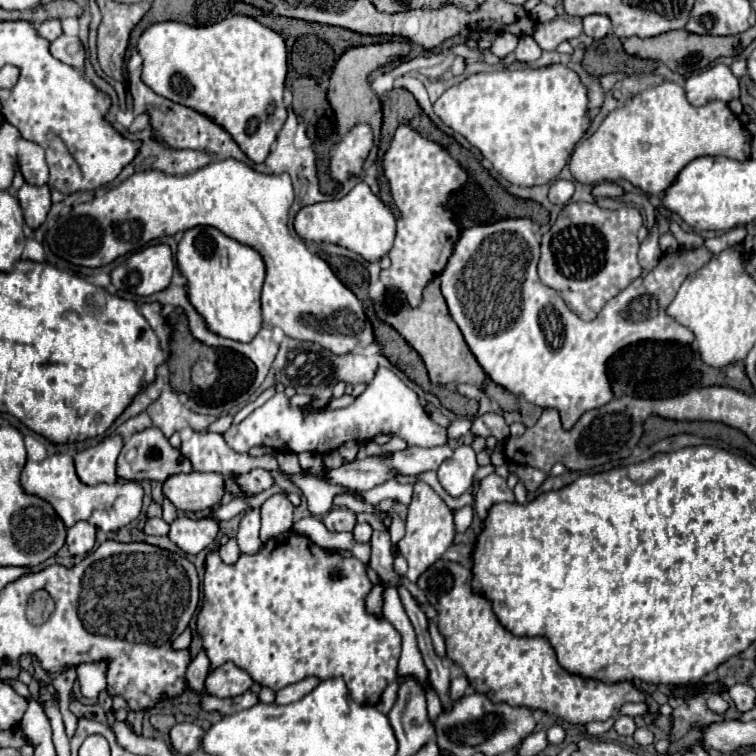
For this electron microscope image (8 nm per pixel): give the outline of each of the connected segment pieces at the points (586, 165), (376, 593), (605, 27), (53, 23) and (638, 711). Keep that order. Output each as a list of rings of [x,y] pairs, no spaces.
[[[662,82],[654,88],[646,88],[644,92],[636,94],[630,102],[622,108],[610,112],[600,128],[584,142],[580,142],[570,158],[570,172],[574,180],[580,184],[598,184],[604,180],[628,180],[642,192],[660,198],[660,192],[676,180],[676,172],[688,164],[688,160],[696,160],[696,156],[728,156],[732,160],[750,160],[750,140],[752,134],[748,128],[742,126],[740,118],[728,108],[726,102],[710,102],[704,106],[692,106],[686,100],[686,92],[676,82]]]
[[[374,584],[366,596],[366,612],[370,616],[376,616],[378,620],[384,620],[384,612],[380,612],[380,608],[384,606],[382,594],[384,594],[384,584]]]
[[[592,14],[584,18],[584,32],[596,40],[604,38],[610,32],[610,18],[608,16],[600,16],[600,14]]]
[[[48,20],[48,22],[40,24],[40,26],[38,26],[38,34],[44,36],[46,40],[50,40],[50,42],[56,40],[56,36],[62,34],[62,24],[60,24],[60,20]]]
[[[624,704],[622,710],[620,710],[620,714],[630,716],[630,718],[644,716],[644,714],[648,714],[648,704]]]

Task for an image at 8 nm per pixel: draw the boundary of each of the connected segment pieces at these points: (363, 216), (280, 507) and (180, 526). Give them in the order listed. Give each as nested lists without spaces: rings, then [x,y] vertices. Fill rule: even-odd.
[[[358,182],[344,198],[316,202],[308,208],[302,208],[294,218],[294,230],[302,240],[310,242],[332,242],[352,252],[364,256],[368,262],[378,262],[392,248],[396,236],[396,220],[394,214],[386,208],[386,204],[372,194],[366,182]]]
[[[278,492],[262,504],[262,542],[270,540],[272,536],[280,536],[280,532],[288,532],[292,524],[292,502],[288,500],[286,492]]]
[[[176,516],[170,524],[168,538],[186,554],[198,554],[210,546],[218,536],[216,520],[190,520],[188,516]]]

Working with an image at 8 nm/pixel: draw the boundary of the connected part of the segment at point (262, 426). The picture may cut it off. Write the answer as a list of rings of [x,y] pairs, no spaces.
[[[380,366],[376,376],[368,382],[366,390],[346,408],[322,410],[322,412],[302,412],[302,408],[288,406],[288,396],[284,392],[274,394],[264,406],[256,408],[238,426],[230,426],[224,434],[228,446],[236,452],[248,452],[252,446],[272,446],[284,452],[316,452],[324,454],[340,448],[348,440],[368,442],[378,432],[390,432],[404,438],[410,446],[432,448],[448,442],[446,428],[436,424],[422,408],[418,394],[404,384],[404,380],[392,368]]]

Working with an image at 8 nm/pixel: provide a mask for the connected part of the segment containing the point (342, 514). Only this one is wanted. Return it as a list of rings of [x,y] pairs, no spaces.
[[[330,510],[320,520],[328,528],[328,532],[352,532],[352,528],[356,526],[356,514],[350,510]]]

